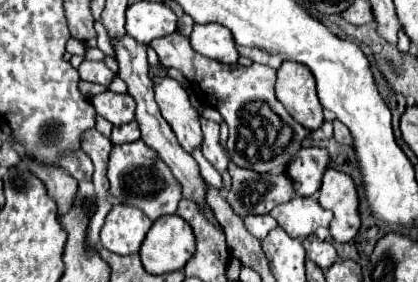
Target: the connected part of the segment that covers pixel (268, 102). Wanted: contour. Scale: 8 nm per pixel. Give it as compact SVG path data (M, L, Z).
M179 33L155 39L149 45L155 49L165 67L179 69L187 81L191 81L191 87L201 103L215 107L221 113L229 125L227 151L235 165L253 169L257 173L267 173L277 167L285 167L289 159L299 153L307 129L301 127L275 97L275 71L271 67L259 63L249 67L223 65L219 61L205 59L203 55L195 53L187 37Z

